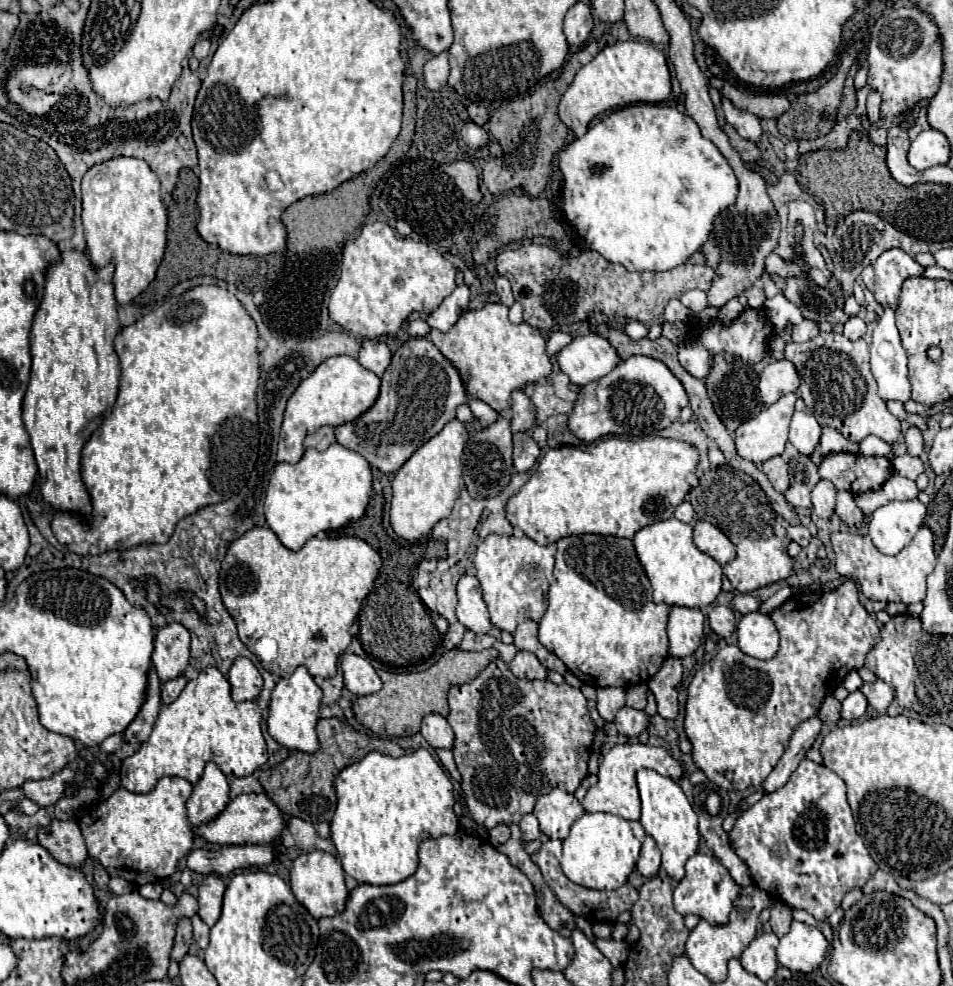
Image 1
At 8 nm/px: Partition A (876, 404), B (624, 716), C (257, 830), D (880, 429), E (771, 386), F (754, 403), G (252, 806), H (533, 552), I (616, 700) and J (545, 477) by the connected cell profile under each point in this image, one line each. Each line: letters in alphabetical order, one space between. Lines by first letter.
A D
B
C G
E
F
H
I
J

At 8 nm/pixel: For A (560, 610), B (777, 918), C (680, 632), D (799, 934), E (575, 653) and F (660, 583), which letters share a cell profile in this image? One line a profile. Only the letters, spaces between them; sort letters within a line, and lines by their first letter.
A E
B
C
D
F

